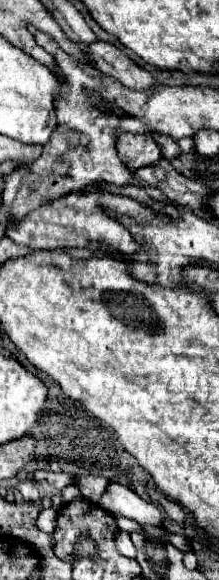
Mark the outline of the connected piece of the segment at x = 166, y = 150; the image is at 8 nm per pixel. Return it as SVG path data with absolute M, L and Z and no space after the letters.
M150 133L152 137L154 137L154 141L158 141L158 145L162 147L162 153L164 153L164 157L166 159L176 159L178 155L180 155L180 147L178 147L178 143L176 143L176 139L172 139L172 137L168 137L168 135L164 135L164 133Z

